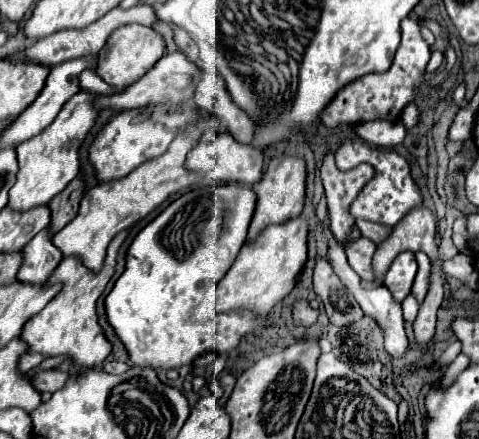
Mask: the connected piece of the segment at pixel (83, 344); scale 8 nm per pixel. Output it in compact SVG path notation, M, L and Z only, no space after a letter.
M127 230L121 232L111 242L111 246L107 250L105 264L103 264L101 272L97 272L97 274L85 270L77 258L63 258L61 260L61 264L55 268L55 272L45 282L47 286L63 284L61 292L41 310L41 314L33 316L33 320L29 320L29 324L25 324L25 332L21 334L21 340L27 344L29 354L43 354L47 358L67 356L67 358L71 358L73 364L79 364L85 368L93 368L93 366L103 364L103 360L111 352L111 344L107 342L101 326L97 324L95 304L115 272L115 256L117 256L117 250L125 238L127 238Z

